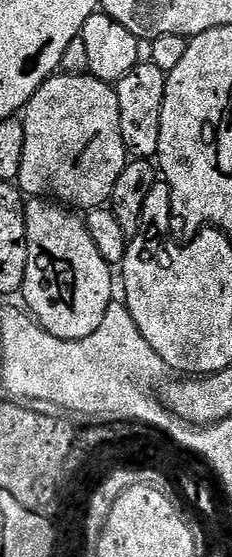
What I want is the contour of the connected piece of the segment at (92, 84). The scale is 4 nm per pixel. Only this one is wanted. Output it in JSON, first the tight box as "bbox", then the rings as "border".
{"bbox":[18,72,129,211],"border":[[[57,72],[49,77],[28,100],[22,110],[25,143],[18,188],[28,199],[51,199],[76,211],[107,206],[112,199],[114,183],[129,163],[128,148],[122,143],[122,123],[118,115],[118,95],[107,81],[82,74]]]}

